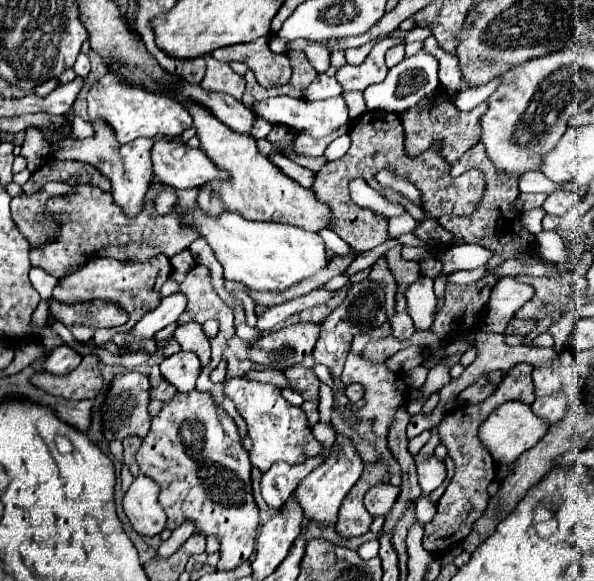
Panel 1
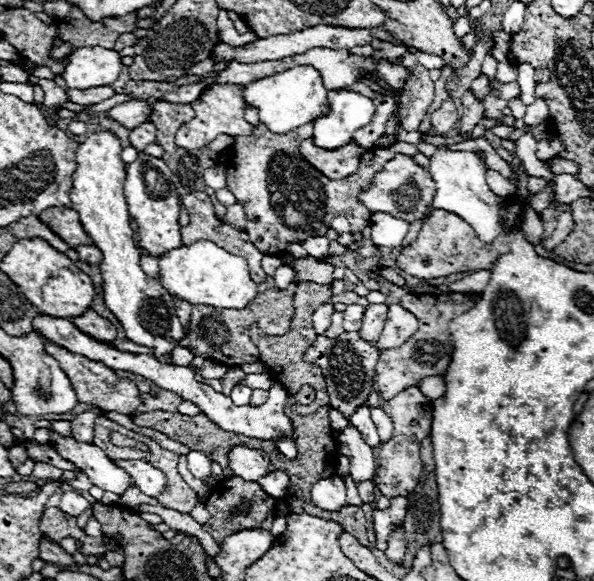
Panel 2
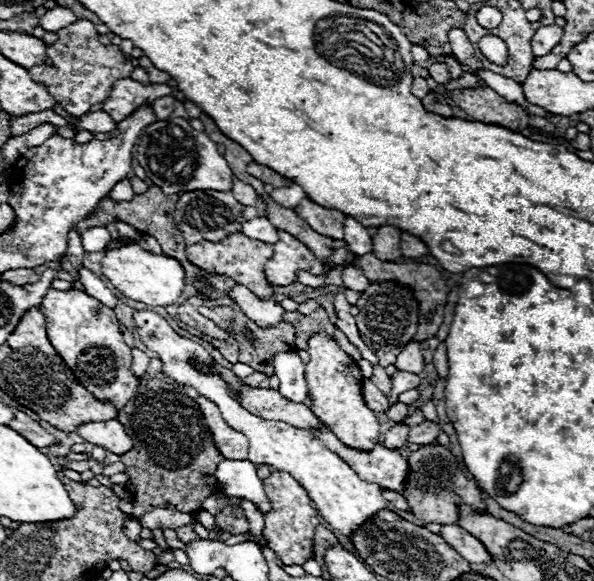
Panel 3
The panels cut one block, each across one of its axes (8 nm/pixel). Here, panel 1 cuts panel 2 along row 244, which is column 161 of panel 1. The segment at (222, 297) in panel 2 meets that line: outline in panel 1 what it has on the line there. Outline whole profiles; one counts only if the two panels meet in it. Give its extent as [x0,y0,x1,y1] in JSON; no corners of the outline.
[152,190,328,290]

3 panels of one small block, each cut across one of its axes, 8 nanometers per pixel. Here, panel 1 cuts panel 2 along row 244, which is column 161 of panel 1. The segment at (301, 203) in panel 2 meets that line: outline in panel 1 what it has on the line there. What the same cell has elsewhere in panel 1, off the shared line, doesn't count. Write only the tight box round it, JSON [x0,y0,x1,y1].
[54,256,170,326]

